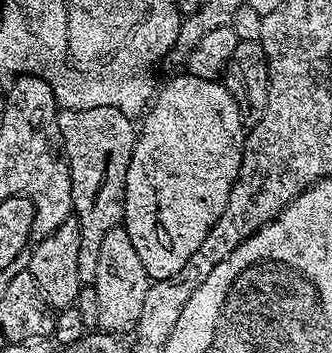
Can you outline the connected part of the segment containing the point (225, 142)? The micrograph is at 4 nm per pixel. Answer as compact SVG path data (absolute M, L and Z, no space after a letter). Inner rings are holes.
M189 75L174 77L163 89L161 86L157 90L156 96L152 101L152 108L145 114L145 117L146 126L143 129L141 126L137 130L132 159L128 163L128 171L130 173L126 177L126 194L124 195L122 220L124 228L128 231L128 239L132 239L132 247L136 247L136 255L140 255L140 263L144 263L144 271L150 276L151 281L159 281L176 275L176 271L180 271L180 267L184 267L184 263L188 263L188 259L192 259L192 255L196 255L200 243L204 243L208 231L212 231L216 219L224 211L234 186L234 180L238 177L238 172L240 171L242 144L246 141L246 133L244 132L244 122L240 115L240 107L236 107L232 95L221 80L209 81L208 79L200 79Z

